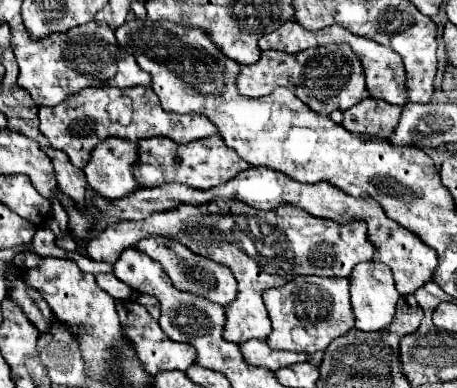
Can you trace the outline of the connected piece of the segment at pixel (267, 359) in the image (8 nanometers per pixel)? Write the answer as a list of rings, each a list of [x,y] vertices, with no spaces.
[[[252,339],[240,345],[240,351],[244,355],[244,361],[248,361],[248,365],[254,367],[266,367],[270,371],[276,371],[284,365],[294,365],[300,361],[306,361],[306,355],[300,353],[284,353],[284,351],[274,351],[268,349],[264,339]]]

